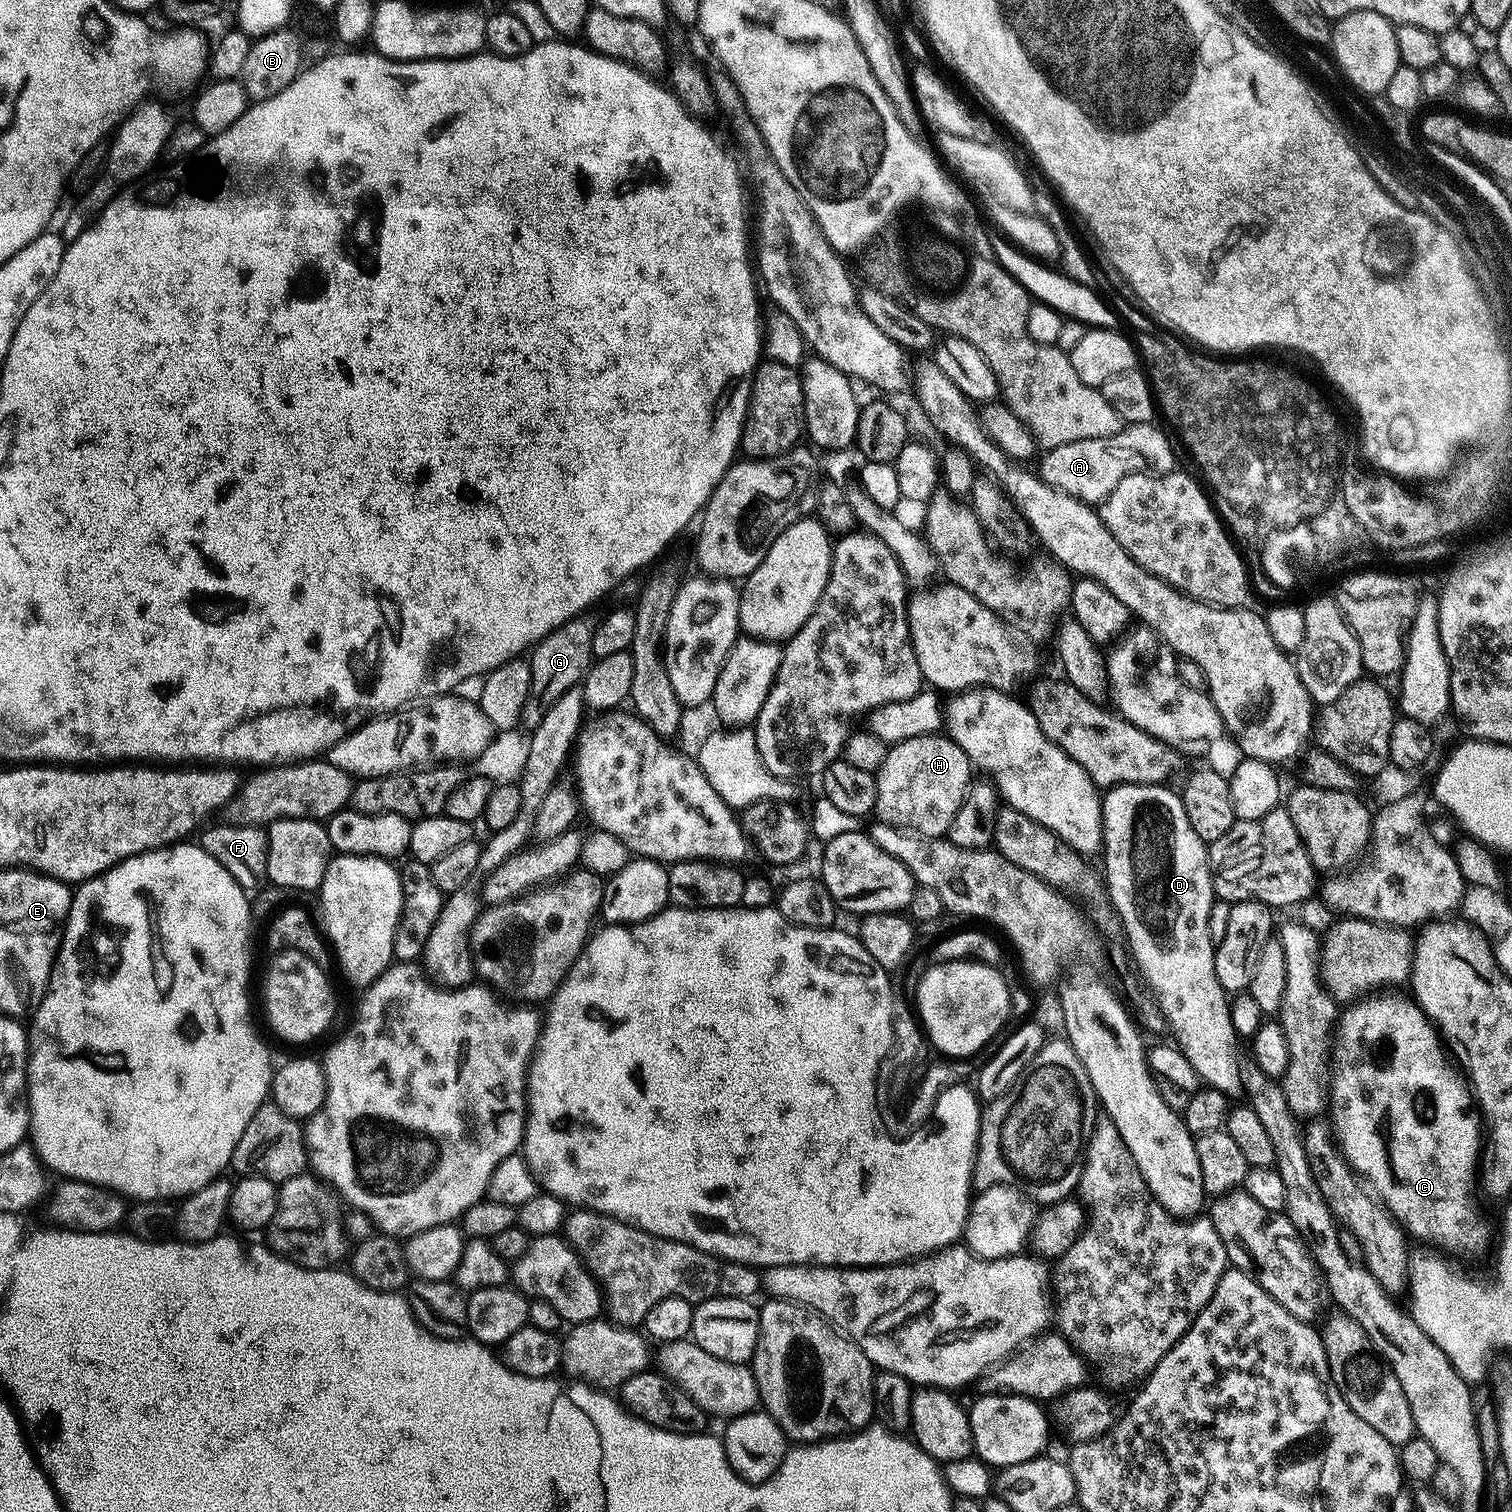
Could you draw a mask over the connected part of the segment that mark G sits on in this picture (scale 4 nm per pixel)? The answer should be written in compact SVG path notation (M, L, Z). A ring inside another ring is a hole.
M584 618L567 620L561 628L555 628L549 636L545 636L539 644L531 649L530 694L520 719L528 726L534 726L543 718L545 710L557 700L563 692L577 687L584 679L594 657L592 655L593 625L587 624Z

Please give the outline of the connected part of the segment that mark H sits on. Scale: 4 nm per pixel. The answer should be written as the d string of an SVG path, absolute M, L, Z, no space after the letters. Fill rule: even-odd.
M947 735L906 738L906 742L898 742L889 747L886 762L882 762L882 766L874 774L878 786L875 815L883 823L905 830L915 830L924 838L943 837L950 822L954 822L954 814L958 814L958 806L962 806L966 798L969 784L973 783L972 772L974 773L974 765L968 755L949 740Z

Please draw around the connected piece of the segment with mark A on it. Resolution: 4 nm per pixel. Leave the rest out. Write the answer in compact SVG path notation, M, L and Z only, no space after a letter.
M1155 423L1130 424L1121 427L1120 432L1110 438L1086 438L1078 442L1066 442L1066 446L1049 448L1043 453L1044 461L1042 461L1043 456L1039 461L1039 464L1041 464L1040 468L1038 467L1038 475L1041 480L1045 480L1050 486L1078 498L1083 504L1099 505L1100 501L1105 500L1114 490L1114 486L1118 486L1118 482L1122 482L1122 478L1126 478L1130 474L1135 472L1163 474L1173 471L1177 467L1176 452L1172 449L1167 434L1156 427Z

